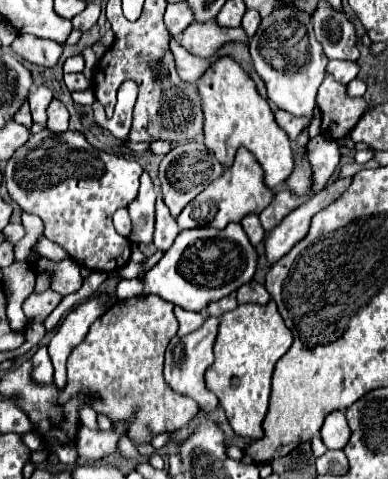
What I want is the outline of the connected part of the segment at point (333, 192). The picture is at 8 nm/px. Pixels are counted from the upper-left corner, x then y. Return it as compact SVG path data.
M338 179L332 185L318 191L312 199L302 203L298 209L288 213L280 225L276 225L264 239L264 253L270 265L274 265L278 259L282 259L306 233L310 227L310 219L326 209L332 201L336 201L346 187L350 185L350 179Z

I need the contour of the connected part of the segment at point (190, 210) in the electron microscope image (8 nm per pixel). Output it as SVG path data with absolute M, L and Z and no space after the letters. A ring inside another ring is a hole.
M238 149L232 165L226 167L222 177L212 181L186 209L178 215L180 229L194 229L194 227L214 227L224 229L228 223L238 223L244 215L256 213L260 215L270 201L274 199L274 189L264 185L264 173L254 155L248 149Z

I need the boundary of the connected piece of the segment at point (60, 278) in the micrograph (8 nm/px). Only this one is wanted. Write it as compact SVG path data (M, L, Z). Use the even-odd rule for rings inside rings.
M40 257L36 261L36 269L42 271L42 269L50 269L54 273L54 285L52 289L60 295L70 295L70 293L76 293L80 287L82 287L82 275L80 275L80 265L66 257L64 261L48 261L44 257Z

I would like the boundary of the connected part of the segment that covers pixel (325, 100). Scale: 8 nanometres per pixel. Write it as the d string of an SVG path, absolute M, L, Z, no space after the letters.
M332 75L322 81L316 103L322 111L322 135L332 135L332 139L346 137L366 111L366 101L362 97L350 99L346 85L338 83Z

